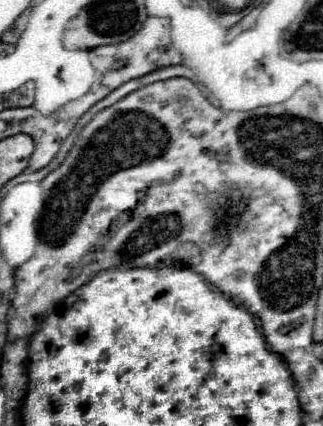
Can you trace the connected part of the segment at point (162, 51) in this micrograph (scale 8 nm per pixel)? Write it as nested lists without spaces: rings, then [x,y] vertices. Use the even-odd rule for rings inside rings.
[[[148,17],[146,23],[142,25],[142,29],[134,37],[130,37],[126,43],[112,45],[112,49],[106,49],[106,47],[90,49],[90,61],[96,69],[96,79],[102,79],[102,81],[92,85],[92,89],[86,93],[86,101],[94,105],[96,101],[104,99],[110,91],[120,87],[122,83],[150,73],[156,65],[178,63],[178,51],[174,49],[174,45],[170,41],[172,41],[170,39],[170,21],[158,19],[158,17]]]

